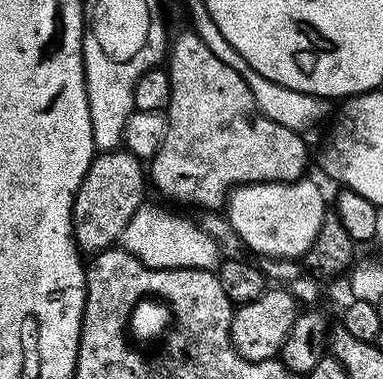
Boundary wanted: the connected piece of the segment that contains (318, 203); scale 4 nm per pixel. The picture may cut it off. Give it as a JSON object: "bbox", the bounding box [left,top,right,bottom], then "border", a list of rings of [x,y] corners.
{"bbox":[226,180,326,260],"border":[[[301,180],[298,182],[255,182],[249,186],[238,186],[231,194],[228,195],[228,201],[226,203],[226,221],[230,227],[233,235],[237,234],[254,253],[260,254],[264,258],[286,258],[289,260],[300,260],[307,255],[310,247],[314,244],[314,240],[318,236],[318,228],[322,228],[322,220],[326,216],[326,210],[324,210],[324,194],[320,191],[320,186],[316,182],[308,182],[309,180]]]}

